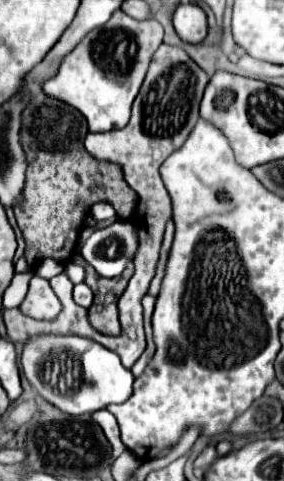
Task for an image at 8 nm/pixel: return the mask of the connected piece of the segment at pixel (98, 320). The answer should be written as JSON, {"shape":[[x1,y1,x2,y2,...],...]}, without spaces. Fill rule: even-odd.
{"shape":[[83,265,87,271,85,283,91,287,95,293,95,301,89,309,89,323,93,329,105,335,119,335,121,333,121,323,119,323,119,313,117,313,117,299,127,287,127,281,133,275,133,265,125,269,125,273,117,279,105,279,99,277,91,265]]}

